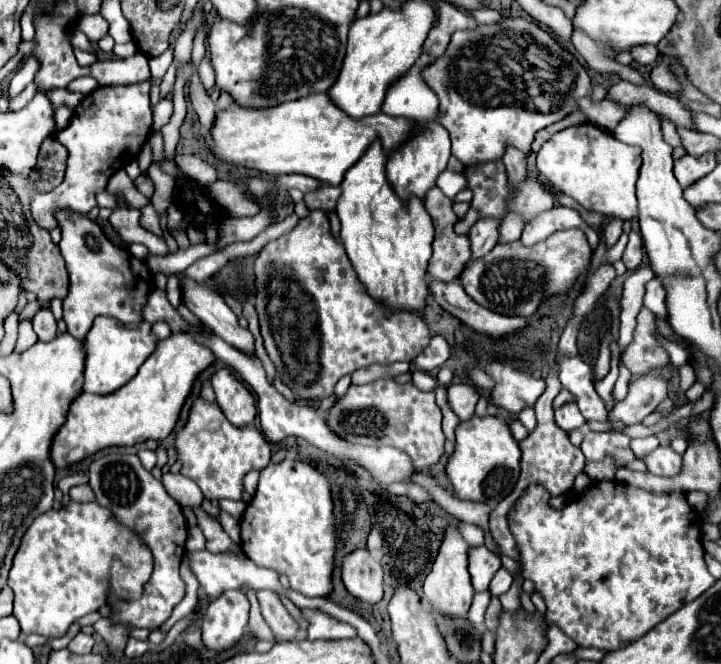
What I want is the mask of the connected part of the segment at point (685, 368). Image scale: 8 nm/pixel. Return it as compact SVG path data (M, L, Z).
M684 363L682 367L680 367L680 389L682 391L688 391L688 387L694 383L694 369L692 369L692 365L690 363Z

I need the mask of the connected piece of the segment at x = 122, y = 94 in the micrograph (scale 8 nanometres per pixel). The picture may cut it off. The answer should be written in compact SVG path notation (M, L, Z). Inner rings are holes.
M146 79L138 85L98 87L82 99L70 125L56 133L58 141L68 149L66 177L54 191L38 193L32 199L32 215L40 227L54 229L58 211L88 213L96 205L96 193L106 189L110 175L138 157L140 147L152 133L150 89L152 79Z

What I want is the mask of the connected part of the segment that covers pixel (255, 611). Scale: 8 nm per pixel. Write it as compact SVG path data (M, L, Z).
M250 589L248 593L246 593L248 601L250 602L250 613L249 613L249 627L253 631L253 633L260 640L267 640L275 643L274 635L270 629L270 627L265 622L262 617L260 604L258 602L258 597L256 597L256 591L254 589Z

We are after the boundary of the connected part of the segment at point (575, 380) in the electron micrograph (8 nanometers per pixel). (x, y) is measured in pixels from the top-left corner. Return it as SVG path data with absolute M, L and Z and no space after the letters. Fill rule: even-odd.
M578 355L560 361L560 383L574 393L580 413L586 421L606 421L608 411L604 401L594 389L590 365L586 365Z

